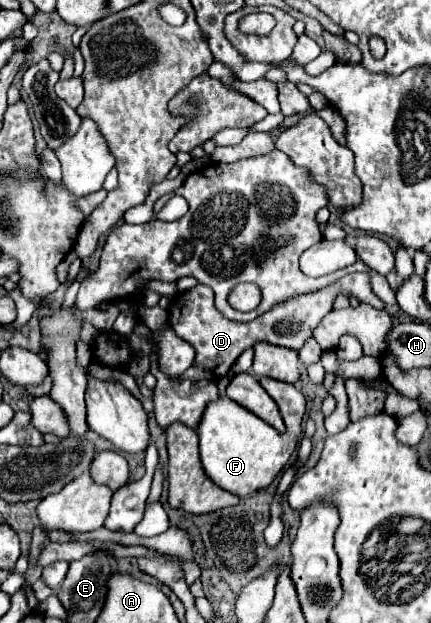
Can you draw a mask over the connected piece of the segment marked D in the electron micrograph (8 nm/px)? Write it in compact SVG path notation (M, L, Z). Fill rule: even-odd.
M352 272L348 276L344 276L342 280L338 280L336 284L322 288L320 292L308 294L308 296L298 296L296 300L286 300L284 304L278 304L276 308L272 308L270 312L266 312L264 316L252 320L252 322L232 322L226 320L214 306L214 292L208 286L196 286L188 292L178 292L172 298L172 306L168 310L168 322L172 326L172 330L186 342L190 342L196 350L193 365L183 374L182 379L190 379L192 381L212 380L214 382L224 378L232 364L236 362L236 358L250 346L254 346L256 342L268 342L274 346L284 346L290 350L300 350L304 346L304 340L308 340L312 336L312 330L318 326L318 322L332 310L332 302L336 298L336 294L342 292L346 296L356 296L360 302L366 302L374 308L384 308L384 302L372 292L370 286L370 278L368 272Z

